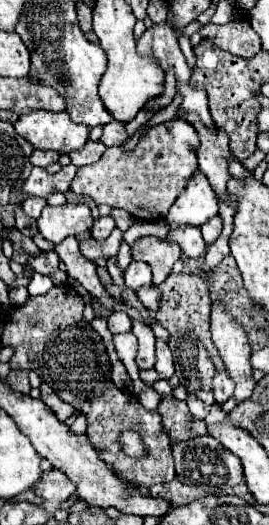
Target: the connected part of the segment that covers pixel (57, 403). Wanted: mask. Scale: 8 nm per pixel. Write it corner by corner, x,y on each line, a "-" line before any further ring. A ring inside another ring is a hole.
41,383
41,387
39,387
39,391
41,391
41,399
49,405
49,409
57,415
57,419
59,421
65,421
69,415
73,415
75,413
75,409
71,407
71,405
67,405
65,401
61,401
45,383

